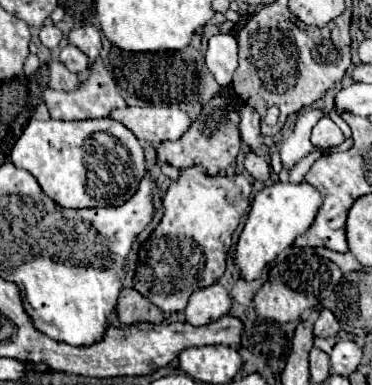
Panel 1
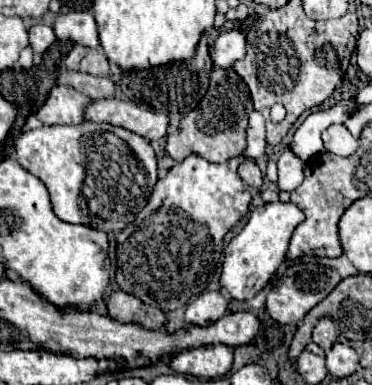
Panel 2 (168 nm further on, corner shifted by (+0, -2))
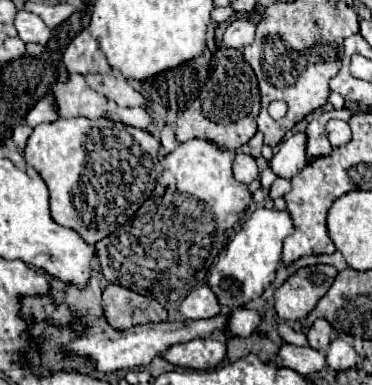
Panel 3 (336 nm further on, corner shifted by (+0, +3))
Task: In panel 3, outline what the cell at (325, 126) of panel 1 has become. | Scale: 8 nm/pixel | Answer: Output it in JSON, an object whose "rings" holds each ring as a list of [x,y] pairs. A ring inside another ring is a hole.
{"rings":[[[331,119],[327,121],[327,139],[333,147],[339,145],[347,145],[347,141],[351,141],[351,127],[347,121],[339,121],[339,119]]]}

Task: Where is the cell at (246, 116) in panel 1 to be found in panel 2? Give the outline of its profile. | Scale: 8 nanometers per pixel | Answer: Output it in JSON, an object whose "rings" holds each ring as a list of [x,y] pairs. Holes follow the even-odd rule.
{"rings":[[[255,110],[249,116],[247,148],[241,156],[223,164],[213,164],[191,154],[175,164],[167,176],[155,184],[147,206],[137,214],[135,222],[123,228],[115,238],[115,280],[119,288],[163,312],[177,310],[207,290],[221,258],[225,234],[249,212],[251,206],[251,194],[239,178],[237,166],[245,158],[263,154],[265,118]]]}

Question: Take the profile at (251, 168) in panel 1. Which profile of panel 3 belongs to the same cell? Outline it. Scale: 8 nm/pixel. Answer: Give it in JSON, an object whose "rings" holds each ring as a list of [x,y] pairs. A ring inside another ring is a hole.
{"rings":[[[239,153],[235,157],[235,163],[233,163],[233,173],[235,173],[235,179],[249,185],[253,183],[257,177],[259,177],[259,169],[257,169],[257,163],[253,157],[249,155],[243,155]]]}

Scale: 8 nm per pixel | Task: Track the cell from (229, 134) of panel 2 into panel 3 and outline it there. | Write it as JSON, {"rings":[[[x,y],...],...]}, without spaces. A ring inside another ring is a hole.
{"rings":[[[219,49],[211,59],[209,81],[205,83],[203,91],[175,121],[175,139],[179,143],[185,143],[189,139],[205,139],[205,141],[215,143],[223,151],[225,149],[237,149],[237,147],[245,145],[257,133],[257,123],[255,123],[257,115],[259,115],[259,87],[257,87],[257,79],[253,75],[253,69],[245,63],[241,51]]]}

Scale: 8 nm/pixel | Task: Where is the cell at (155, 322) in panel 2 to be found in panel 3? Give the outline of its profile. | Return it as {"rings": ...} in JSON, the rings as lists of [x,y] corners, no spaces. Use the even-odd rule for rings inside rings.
{"rings":[[[109,285],[103,291],[103,311],[105,319],[115,329],[167,321],[167,311],[155,299],[143,297],[119,285]]]}

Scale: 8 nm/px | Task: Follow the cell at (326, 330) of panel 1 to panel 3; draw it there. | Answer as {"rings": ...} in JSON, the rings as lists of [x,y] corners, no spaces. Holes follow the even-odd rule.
{"rings":[[[319,317],[307,331],[309,345],[321,353],[327,351],[327,345],[331,343],[331,325],[325,317]]]}

